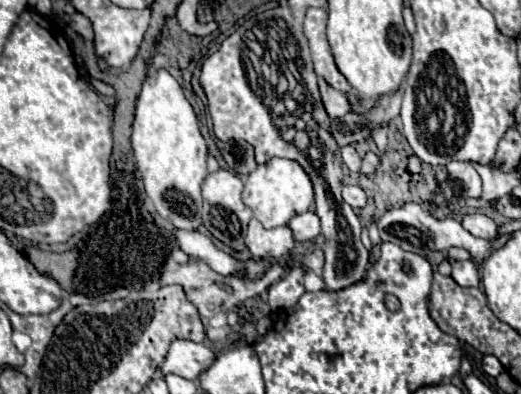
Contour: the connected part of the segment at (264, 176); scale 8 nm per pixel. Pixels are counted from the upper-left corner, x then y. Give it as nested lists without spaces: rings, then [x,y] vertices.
[[[270,159],[264,165],[258,165],[256,171],[252,171],[244,183],[242,201],[252,209],[254,217],[266,227],[282,227],[290,221],[290,217],[300,215],[310,209],[314,203],[314,189],[308,179],[308,175],[302,171],[302,167],[290,159]]]

